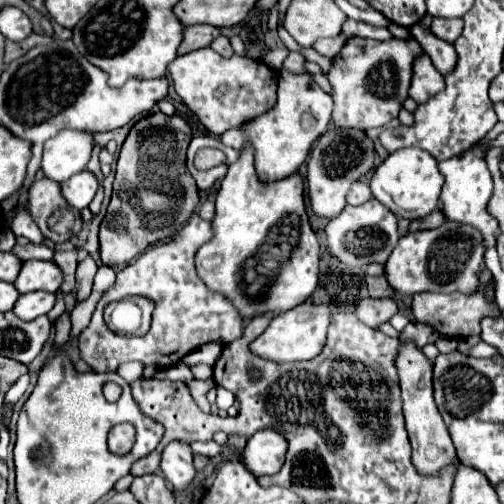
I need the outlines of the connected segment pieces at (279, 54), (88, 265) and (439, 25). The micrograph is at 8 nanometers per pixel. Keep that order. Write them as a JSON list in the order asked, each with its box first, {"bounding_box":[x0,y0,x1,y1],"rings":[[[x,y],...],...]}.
[{"bounding_box":[263,47,289,71],"rings":[[[285,47],[272,49],[263,61],[265,64],[267,64],[267,66],[273,68],[273,70],[280,71],[282,69],[283,62],[287,58],[288,54],[289,50]]]},{"bounding_box":[77,256,97,300],"rings":[[[91,256],[79,262],[77,266],[77,300],[85,300],[93,286],[93,276],[97,272],[97,264]]]},{"bounding_box":[431,18,463,42],"rings":[[[433,18],[433,24],[431,24],[431,32],[445,42],[455,42],[459,38],[461,30],[463,30],[463,20],[461,18],[455,18],[455,20]]]}]

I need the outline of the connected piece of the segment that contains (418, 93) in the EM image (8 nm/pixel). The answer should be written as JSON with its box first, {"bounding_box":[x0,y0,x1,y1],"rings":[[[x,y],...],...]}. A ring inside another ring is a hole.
{"bounding_box":[409,54,445,104],"rings":[[[427,54],[419,56],[413,64],[413,80],[411,80],[409,96],[417,104],[423,104],[425,100],[429,100],[431,96],[435,96],[437,92],[443,92],[443,90],[445,90],[445,80],[431,64],[431,58]]]}

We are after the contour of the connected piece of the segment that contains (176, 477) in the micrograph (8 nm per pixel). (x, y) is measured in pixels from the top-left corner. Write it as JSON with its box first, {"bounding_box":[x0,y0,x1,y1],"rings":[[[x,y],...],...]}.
{"bounding_box":[161,442,197,492],"rings":[[[171,442],[163,450],[161,470],[165,478],[173,484],[173,488],[177,492],[183,492],[195,480],[197,474],[197,470],[193,468],[193,454],[189,446],[183,442]]]}

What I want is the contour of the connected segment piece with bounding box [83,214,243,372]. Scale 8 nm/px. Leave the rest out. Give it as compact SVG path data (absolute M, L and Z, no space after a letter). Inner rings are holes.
M193 214L171 242L149 248L135 262L117 272L117 282L99 300L91 324L83 330L83 360L93 366L95 372L113 372L119 364L133 360L139 360L145 366L155 364L159 368L167 368L203 344L219 338L223 342L233 342L243 334L243 320L233 304L223 294L207 290L195 272L193 256L209 238L211 222ZM131 294L145 294L155 300L151 328L143 338L121 338L111 334L101 316L105 304Z

